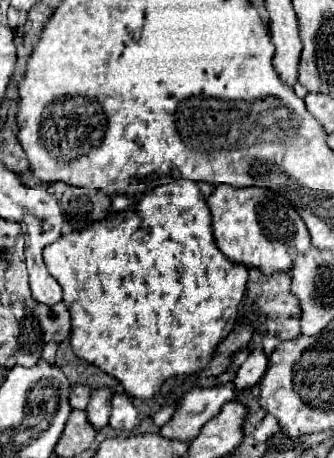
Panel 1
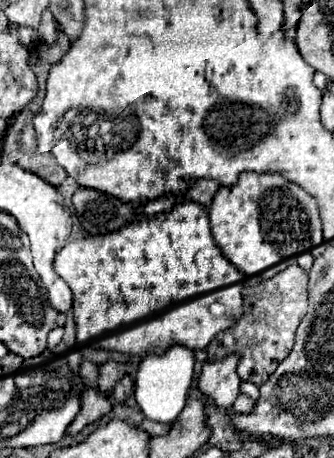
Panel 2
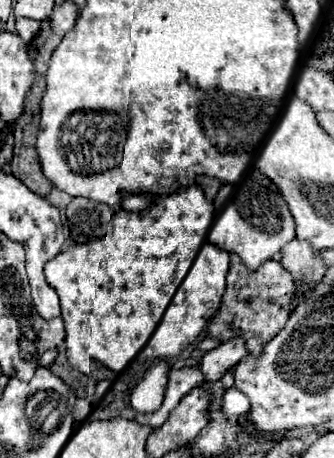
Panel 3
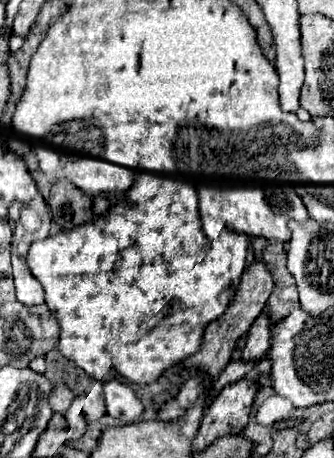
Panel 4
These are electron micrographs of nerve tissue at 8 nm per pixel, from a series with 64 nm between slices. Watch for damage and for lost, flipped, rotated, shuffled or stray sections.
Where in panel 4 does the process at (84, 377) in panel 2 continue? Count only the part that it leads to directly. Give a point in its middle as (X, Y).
(60, 398)

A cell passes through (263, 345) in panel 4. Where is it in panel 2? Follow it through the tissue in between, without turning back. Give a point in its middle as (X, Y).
(219, 380)

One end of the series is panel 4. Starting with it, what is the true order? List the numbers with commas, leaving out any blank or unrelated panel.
4, 1, 3, 2

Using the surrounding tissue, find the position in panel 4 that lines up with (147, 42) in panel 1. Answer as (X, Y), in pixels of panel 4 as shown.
(147, 62)

